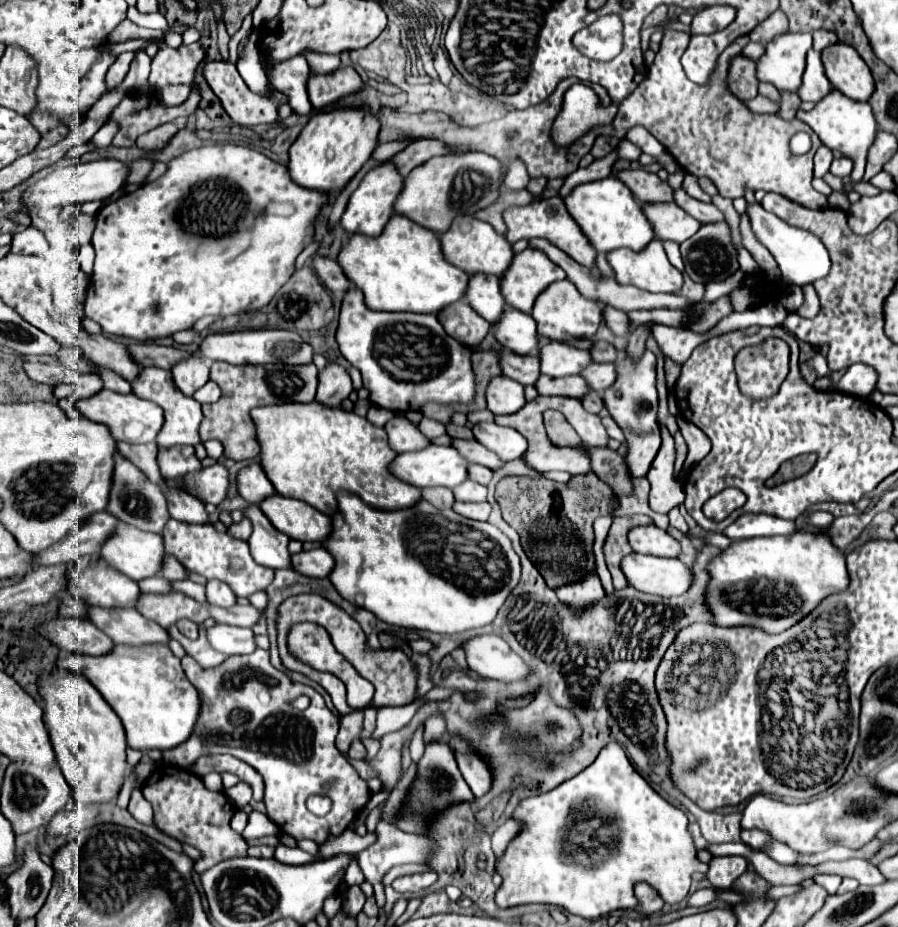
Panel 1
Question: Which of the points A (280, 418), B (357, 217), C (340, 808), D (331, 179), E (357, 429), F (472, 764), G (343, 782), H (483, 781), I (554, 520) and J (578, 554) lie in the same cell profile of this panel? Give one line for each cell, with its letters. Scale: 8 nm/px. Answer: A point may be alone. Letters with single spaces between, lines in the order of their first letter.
A E
B
C G
D
F H
I J

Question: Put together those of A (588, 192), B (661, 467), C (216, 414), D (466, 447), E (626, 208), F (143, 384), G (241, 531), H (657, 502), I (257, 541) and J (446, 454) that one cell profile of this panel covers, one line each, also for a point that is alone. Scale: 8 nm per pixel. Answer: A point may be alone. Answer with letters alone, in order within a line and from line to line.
A E
B H
C
D
F
G
I
J

